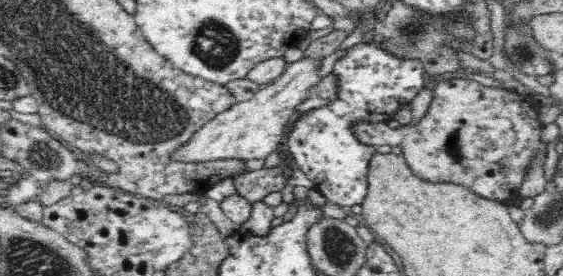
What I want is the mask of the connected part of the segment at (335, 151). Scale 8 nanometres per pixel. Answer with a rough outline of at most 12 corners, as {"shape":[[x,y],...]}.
{"shape":[[359,42],[333,66],[337,100],[286,144],[327,203],[369,193],[376,147],[351,121],[387,122],[423,89],[424,65]]}

